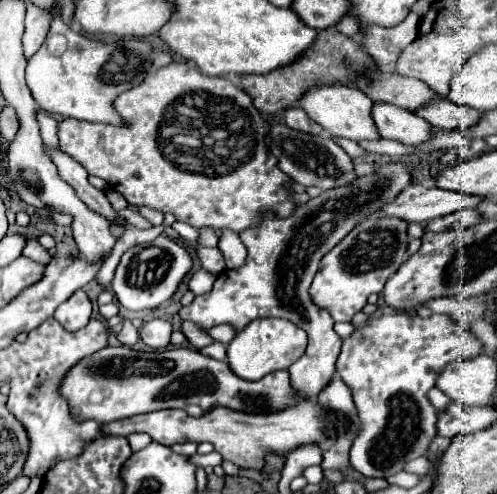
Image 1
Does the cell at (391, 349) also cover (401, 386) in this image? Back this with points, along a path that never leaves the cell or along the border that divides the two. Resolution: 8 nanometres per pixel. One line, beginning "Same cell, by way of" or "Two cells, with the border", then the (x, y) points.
Same cell, by way of (411, 376)

